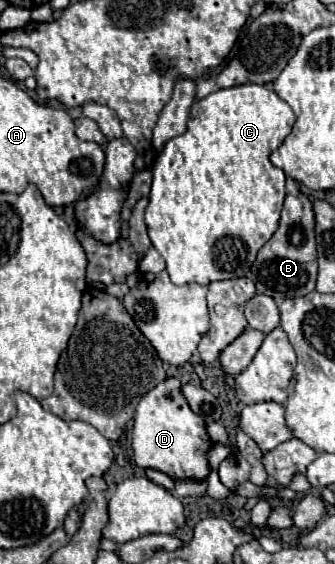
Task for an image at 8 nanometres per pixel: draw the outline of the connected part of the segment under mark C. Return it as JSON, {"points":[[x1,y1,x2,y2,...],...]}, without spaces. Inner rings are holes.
{"points":[[246,83,246,85,236,85,236,87,230,87,230,89,218,89,214,93,210,93,208,97,200,99,200,101,194,101,192,109,190,109,190,121,188,121,188,129,186,133,170,139,156,165,154,165,154,179,152,179,152,191,150,191,150,201,148,201,148,207,145,210,145,223,148,228,148,235,150,235,150,241,152,245,156,247,156,251,164,257,166,261,166,271,170,275,170,279,176,283,176,285,186,285,186,283,200,283,200,285,208,285,212,281,220,281,220,279,238,279,238,277,244,277,254,259,256,259,256,253,258,249,272,237,272,233,278,229,278,221,280,221,280,209,282,209,282,203,284,203,284,171,274,167,270,163,270,153,272,153,272,147,280,145,278,141,282,141,290,131,292,131,292,125,296,121,296,115,294,111,290,109,290,105,286,101,282,101,278,95,266,85,259,85,254,83]]}

